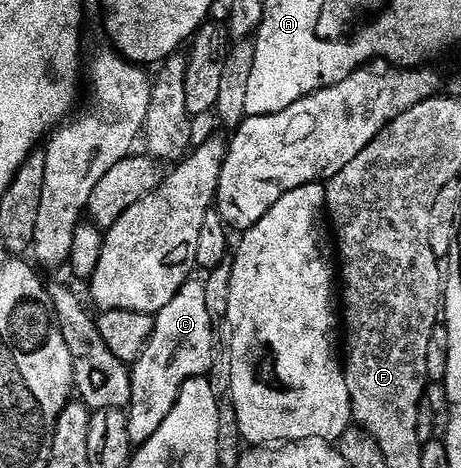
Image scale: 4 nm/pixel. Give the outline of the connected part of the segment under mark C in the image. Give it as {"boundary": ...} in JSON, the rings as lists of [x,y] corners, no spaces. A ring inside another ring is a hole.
{"boundary":[[[187,280],[168,304],[154,320],[154,335],[152,340],[148,340],[148,348],[140,356],[138,362],[133,363],[130,379],[132,380],[132,396],[126,419],[128,420],[128,436],[130,437],[131,447],[137,448],[143,446],[152,436],[156,436],[156,428],[168,420],[168,412],[176,404],[180,396],[182,386],[190,378],[201,378],[209,375],[215,369],[214,363],[214,322],[210,319],[212,308],[208,300],[204,300],[204,285],[201,281]]]}

